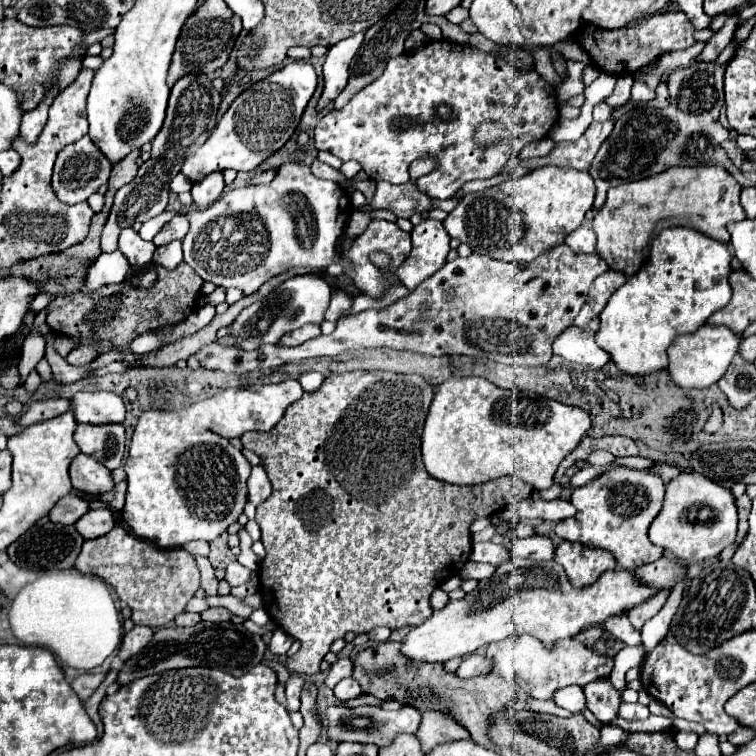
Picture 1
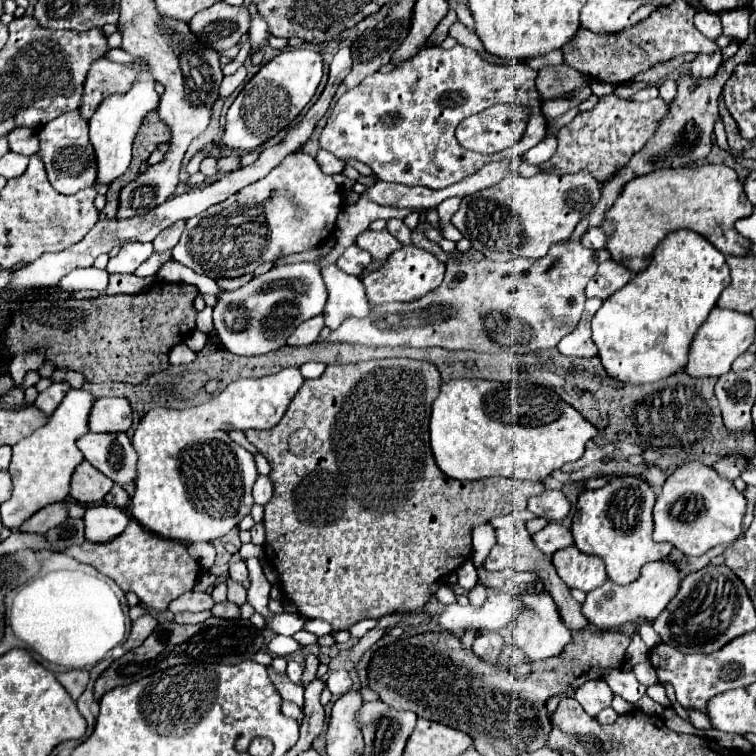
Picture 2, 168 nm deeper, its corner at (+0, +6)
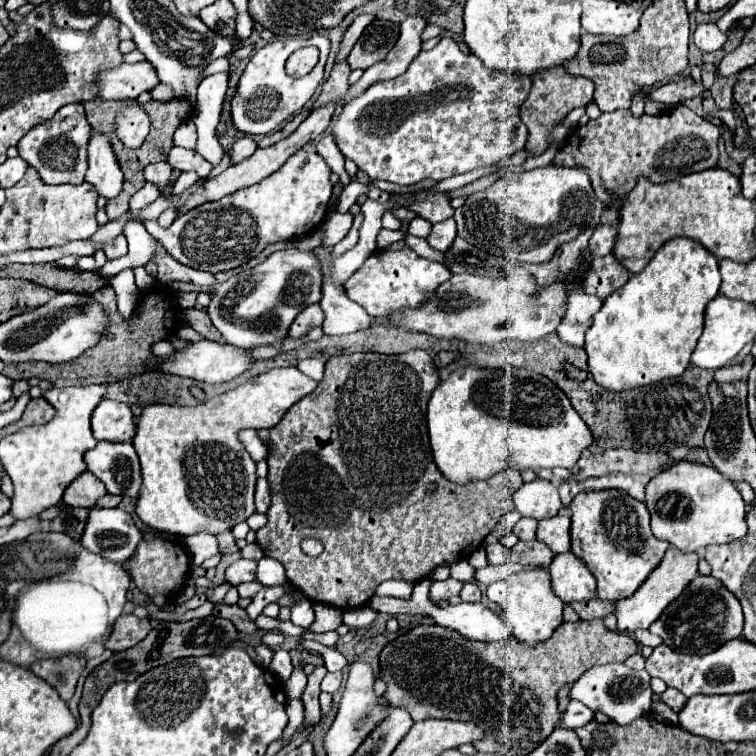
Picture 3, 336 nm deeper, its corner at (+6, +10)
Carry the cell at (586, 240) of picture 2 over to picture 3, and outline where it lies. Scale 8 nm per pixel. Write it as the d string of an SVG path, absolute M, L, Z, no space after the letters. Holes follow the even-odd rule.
M598 226L590 238L590 250L594 256L606 256L606 254L612 254L612 248L614 248L614 242L616 242L616 226Z

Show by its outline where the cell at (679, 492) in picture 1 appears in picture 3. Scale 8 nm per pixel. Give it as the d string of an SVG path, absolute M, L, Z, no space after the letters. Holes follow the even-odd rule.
M682 460L664 468L648 482L644 504L652 518L654 536L670 542L682 552L696 552L710 544L734 542L748 534L746 504L740 492L734 482L706 464Z

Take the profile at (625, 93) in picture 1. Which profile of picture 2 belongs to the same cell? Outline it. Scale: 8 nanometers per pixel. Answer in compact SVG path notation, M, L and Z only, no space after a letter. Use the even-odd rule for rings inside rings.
M660 96L656 100L650 100L650 102L628 102L622 98L600 98L600 102L592 110L578 114L570 124L562 126L558 130L556 154L548 162L538 164L538 168L542 172L552 172L552 174L572 174L572 172L588 170L598 182L606 182L618 168L626 166L626 162L630 160L628 156L632 156L634 152L638 152L646 144L646 140L654 134L656 126L664 118L666 110L668 110L668 104Z

